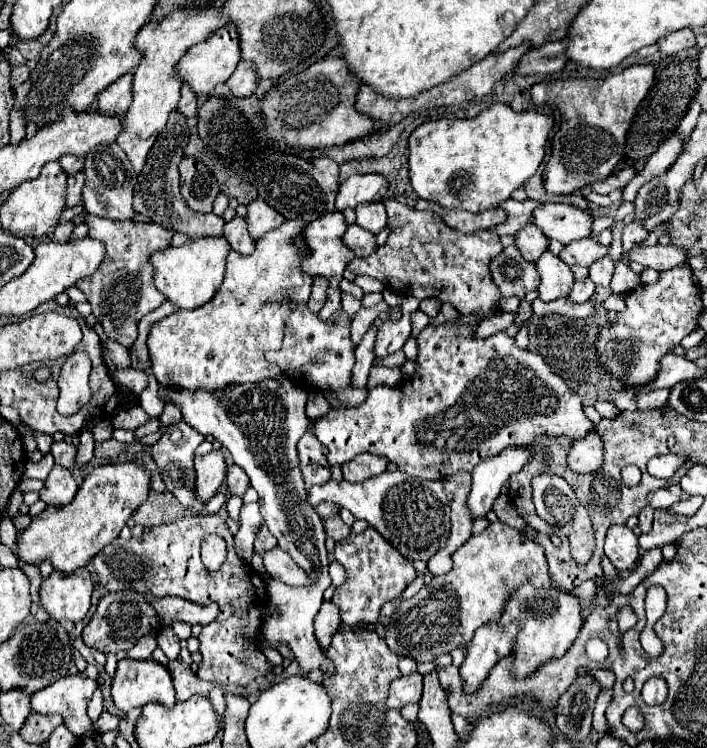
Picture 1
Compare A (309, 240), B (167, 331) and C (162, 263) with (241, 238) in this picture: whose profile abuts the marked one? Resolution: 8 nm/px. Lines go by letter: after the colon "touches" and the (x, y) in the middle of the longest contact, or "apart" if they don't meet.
A: apart
B: touches (245, 254)
C: touches (228, 241)

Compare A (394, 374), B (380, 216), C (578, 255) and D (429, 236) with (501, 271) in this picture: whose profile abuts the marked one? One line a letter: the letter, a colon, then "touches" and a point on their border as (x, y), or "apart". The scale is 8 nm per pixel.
A: apart
B: apart
C: apart
D: touches (492, 275)

